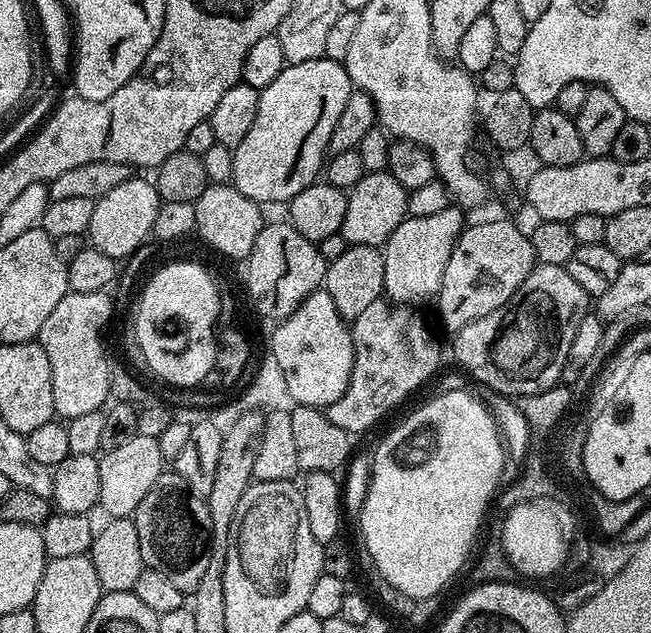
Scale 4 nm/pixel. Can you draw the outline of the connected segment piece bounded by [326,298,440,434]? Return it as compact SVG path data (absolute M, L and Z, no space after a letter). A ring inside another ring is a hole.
M387 299L375 300L363 314L351 321L352 345L354 346L354 366L350 374L350 382L346 386L346 394L338 398L327 408L330 422L334 426L342 426L350 434L368 432L395 404L400 404L415 388L420 388L440 368L440 348L428 329L428 324L419 316L412 306L397 306Z

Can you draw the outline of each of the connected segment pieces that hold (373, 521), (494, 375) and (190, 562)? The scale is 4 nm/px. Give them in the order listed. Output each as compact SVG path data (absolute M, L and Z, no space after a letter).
M444 392L426 401L421 408L414 409L385 438L384 448L370 456L372 478L368 481L367 501L359 509L358 516L364 548L369 558L376 560L375 575L417 602L438 595L440 587L446 587L459 574L460 567L472 552L472 543L480 532L484 511L491 500L493 503L501 487L504 460L506 453L500 431L479 395Z
M537 263L532 273L514 290L514 294L498 310L490 310L490 314L482 314L482 318L474 318L466 326L455 333L452 352L456 360L477 380L485 384L485 389L500 392L509 398L519 398L545 392L561 383L560 375L566 366L566 358L570 354L570 342L574 342L574 334L578 334L578 326L582 318L589 315L590 297L574 278L570 278L567 267L563 264Z
M166 470L150 486L150 494L138 502L134 521L140 534L142 562L145 569L157 572L176 592L196 592L212 564L212 523L205 497L194 496L186 478Z

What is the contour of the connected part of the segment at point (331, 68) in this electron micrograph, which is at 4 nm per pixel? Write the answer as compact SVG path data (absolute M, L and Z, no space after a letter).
M313 60L288 64L270 82L270 86L260 89L258 102L258 118L254 118L254 126L250 126L246 138L238 142L232 157L234 158L234 174L232 184L246 198L255 200L261 206L280 204L290 201L294 194L306 190L306 186L317 183L326 163L326 153L330 134L334 134L334 126L338 126L338 117L346 106L346 98L354 91L352 79L343 63L338 60Z

